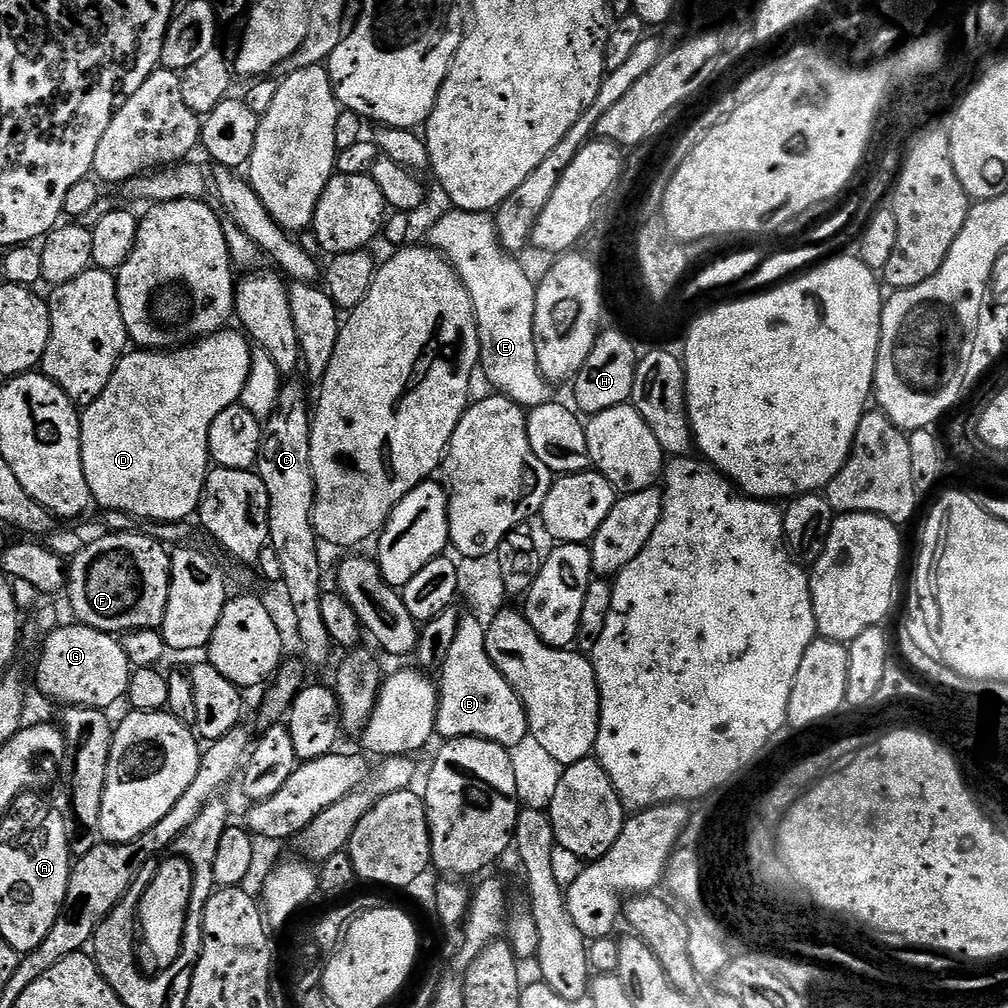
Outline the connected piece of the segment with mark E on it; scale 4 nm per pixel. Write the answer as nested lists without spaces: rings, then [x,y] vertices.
[[[453,210],[441,218],[426,237],[427,243],[435,248],[455,268],[460,281],[470,294],[472,312],[476,315],[478,338],[480,339],[480,363],[482,376],[493,384],[499,395],[510,398],[517,406],[531,410],[549,403],[553,399],[550,381],[540,373],[538,354],[534,346],[534,306],[536,305],[537,281],[528,277],[528,272],[500,244],[496,232],[496,221],[486,212],[462,212]]]

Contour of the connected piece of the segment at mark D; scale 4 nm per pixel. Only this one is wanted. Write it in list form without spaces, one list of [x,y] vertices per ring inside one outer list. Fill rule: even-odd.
[[[225,330],[223,332],[215,332],[213,336],[206,336],[197,339],[195,344],[189,344],[183,348],[177,348],[175,350],[132,350],[129,351],[125,356],[120,359],[118,366],[114,370],[114,374],[110,378],[110,382],[106,386],[106,390],[102,390],[102,394],[98,394],[98,398],[93,404],[87,405],[80,412],[80,449],[82,450],[82,470],[86,474],[86,482],[90,486],[92,491],[93,501],[98,505],[101,504],[101,509],[110,512],[125,512],[130,514],[137,521],[144,520],[143,522],[184,522],[189,518],[188,515],[195,513],[200,507],[200,499],[204,497],[204,483],[208,477],[210,471],[210,457],[208,454],[208,435],[210,434],[210,426],[214,422],[214,418],[218,418],[218,414],[222,414],[222,410],[226,410],[230,405],[237,403],[242,394],[242,390],[246,386],[246,378],[250,378],[250,362],[252,361],[252,353],[254,351],[253,345],[250,343],[247,335],[243,331]]]

